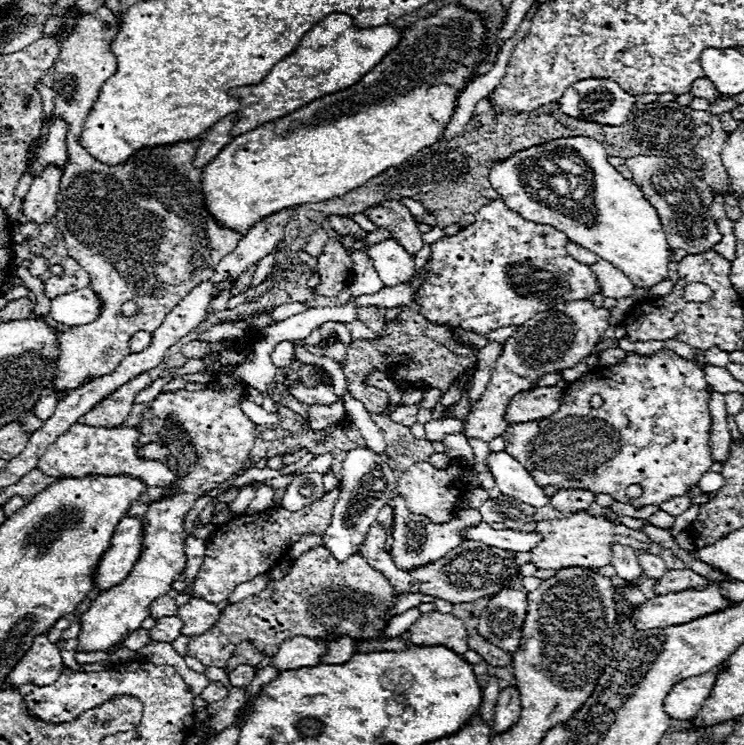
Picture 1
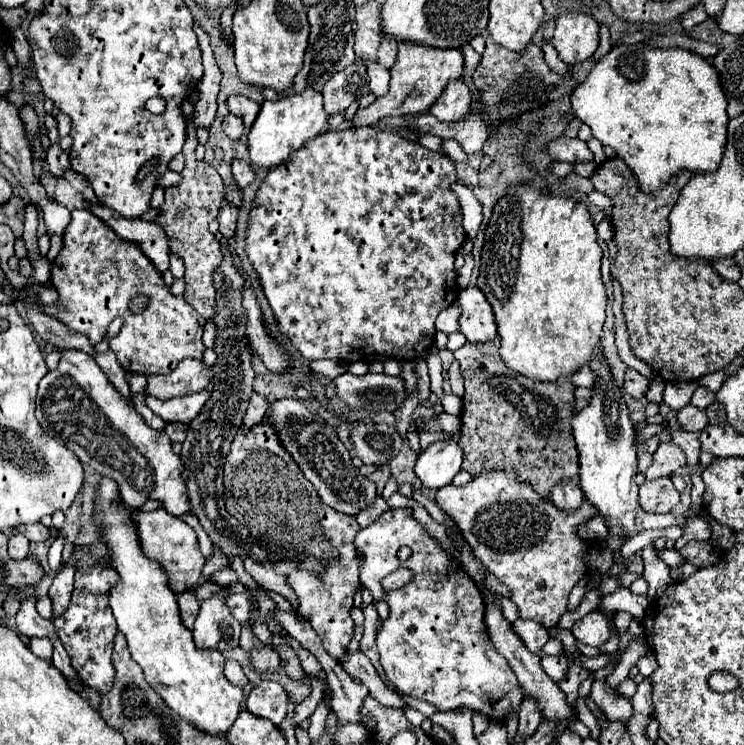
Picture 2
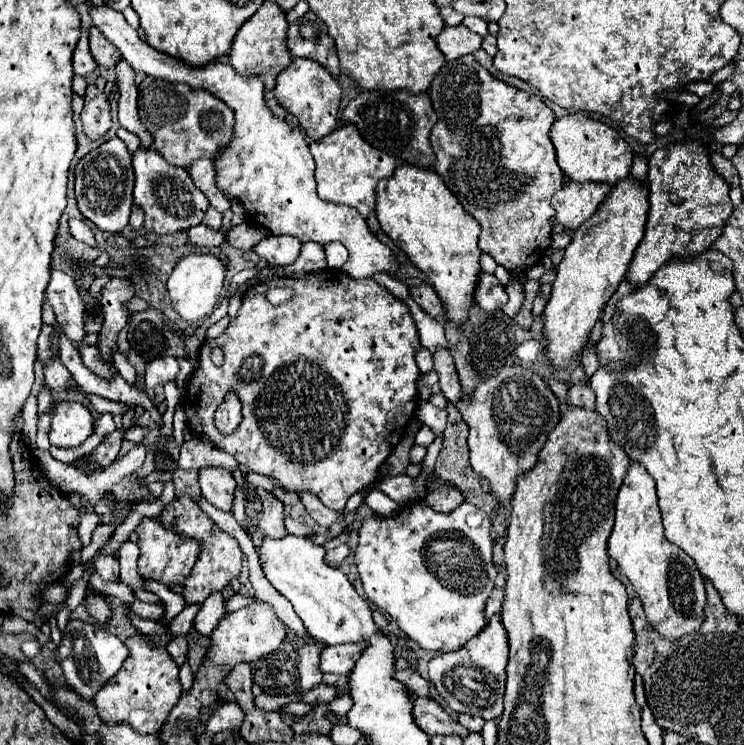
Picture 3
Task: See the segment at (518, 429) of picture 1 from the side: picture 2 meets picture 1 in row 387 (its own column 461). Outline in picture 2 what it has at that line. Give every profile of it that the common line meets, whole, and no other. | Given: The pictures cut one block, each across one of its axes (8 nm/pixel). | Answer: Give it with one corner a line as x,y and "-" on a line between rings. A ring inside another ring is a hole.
410,508
384,512
374,524
362,528
356,534
354,546
360,552
362,586
372,592
374,600
384,600
390,606
390,614
376,634
380,664
384,668
386,682
394,686
400,694
434,704
438,710
470,708
474,712
486,714
492,720
502,722
506,712
522,702
522,688
516,682
516,676
512,674
506,658
496,652
492,642
488,642
488,632
484,626
484,600
466,572
458,564
454,564
454,560
438,546
438,542
430,538
428,532
412,518
-
402,546
408,546
412,550
410,558
404,562
400,562
398,558
398,550
-
400,566
412,570
412,580
400,590
386,592
382,588
382,578
386,578

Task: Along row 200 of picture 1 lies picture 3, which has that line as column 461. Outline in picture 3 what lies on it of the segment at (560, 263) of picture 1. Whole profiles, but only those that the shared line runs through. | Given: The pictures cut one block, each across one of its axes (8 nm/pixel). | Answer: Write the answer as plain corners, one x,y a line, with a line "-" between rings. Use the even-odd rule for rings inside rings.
440,486
436,490
432,490
426,496
426,504
430,508
434,508
436,512
452,512
456,506
460,506
464,502
464,494
456,488
456,486

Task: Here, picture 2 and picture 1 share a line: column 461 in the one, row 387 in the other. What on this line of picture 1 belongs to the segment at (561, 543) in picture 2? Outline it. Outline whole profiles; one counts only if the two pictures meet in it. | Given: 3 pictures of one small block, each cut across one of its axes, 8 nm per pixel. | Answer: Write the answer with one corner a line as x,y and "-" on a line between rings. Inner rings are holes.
578,300
574,304
556,304
550,308
550,312
540,312
538,316
526,320
526,324
522,324
514,336
504,342
486,392
468,416
466,434
484,442
500,436
508,426
508,422
504,422
504,414
510,396
520,390
534,388
536,378
542,374
552,374
560,368
570,368
582,362
588,354
594,352
594,346
600,342
600,336
608,326
608,318
610,312
606,308
594,306
590,300

